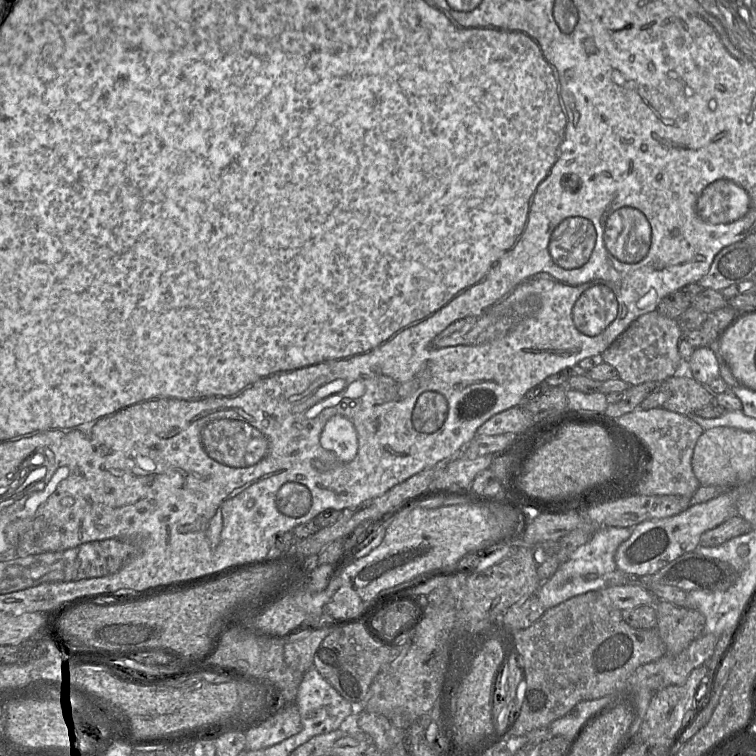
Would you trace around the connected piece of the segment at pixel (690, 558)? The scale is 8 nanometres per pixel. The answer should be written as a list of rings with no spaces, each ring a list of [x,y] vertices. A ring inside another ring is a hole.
[[[697,549],[688,552],[653,574],[653,580],[671,585],[685,592],[713,593],[725,591],[734,585],[739,572],[728,563],[700,554]]]

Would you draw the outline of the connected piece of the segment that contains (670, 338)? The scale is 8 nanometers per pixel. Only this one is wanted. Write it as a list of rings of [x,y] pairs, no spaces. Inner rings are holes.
[[[650,312],[637,318],[603,353],[603,362],[613,366],[618,377],[629,385],[647,381],[661,383],[682,371],[683,362],[679,353],[682,331],[677,319]]]

